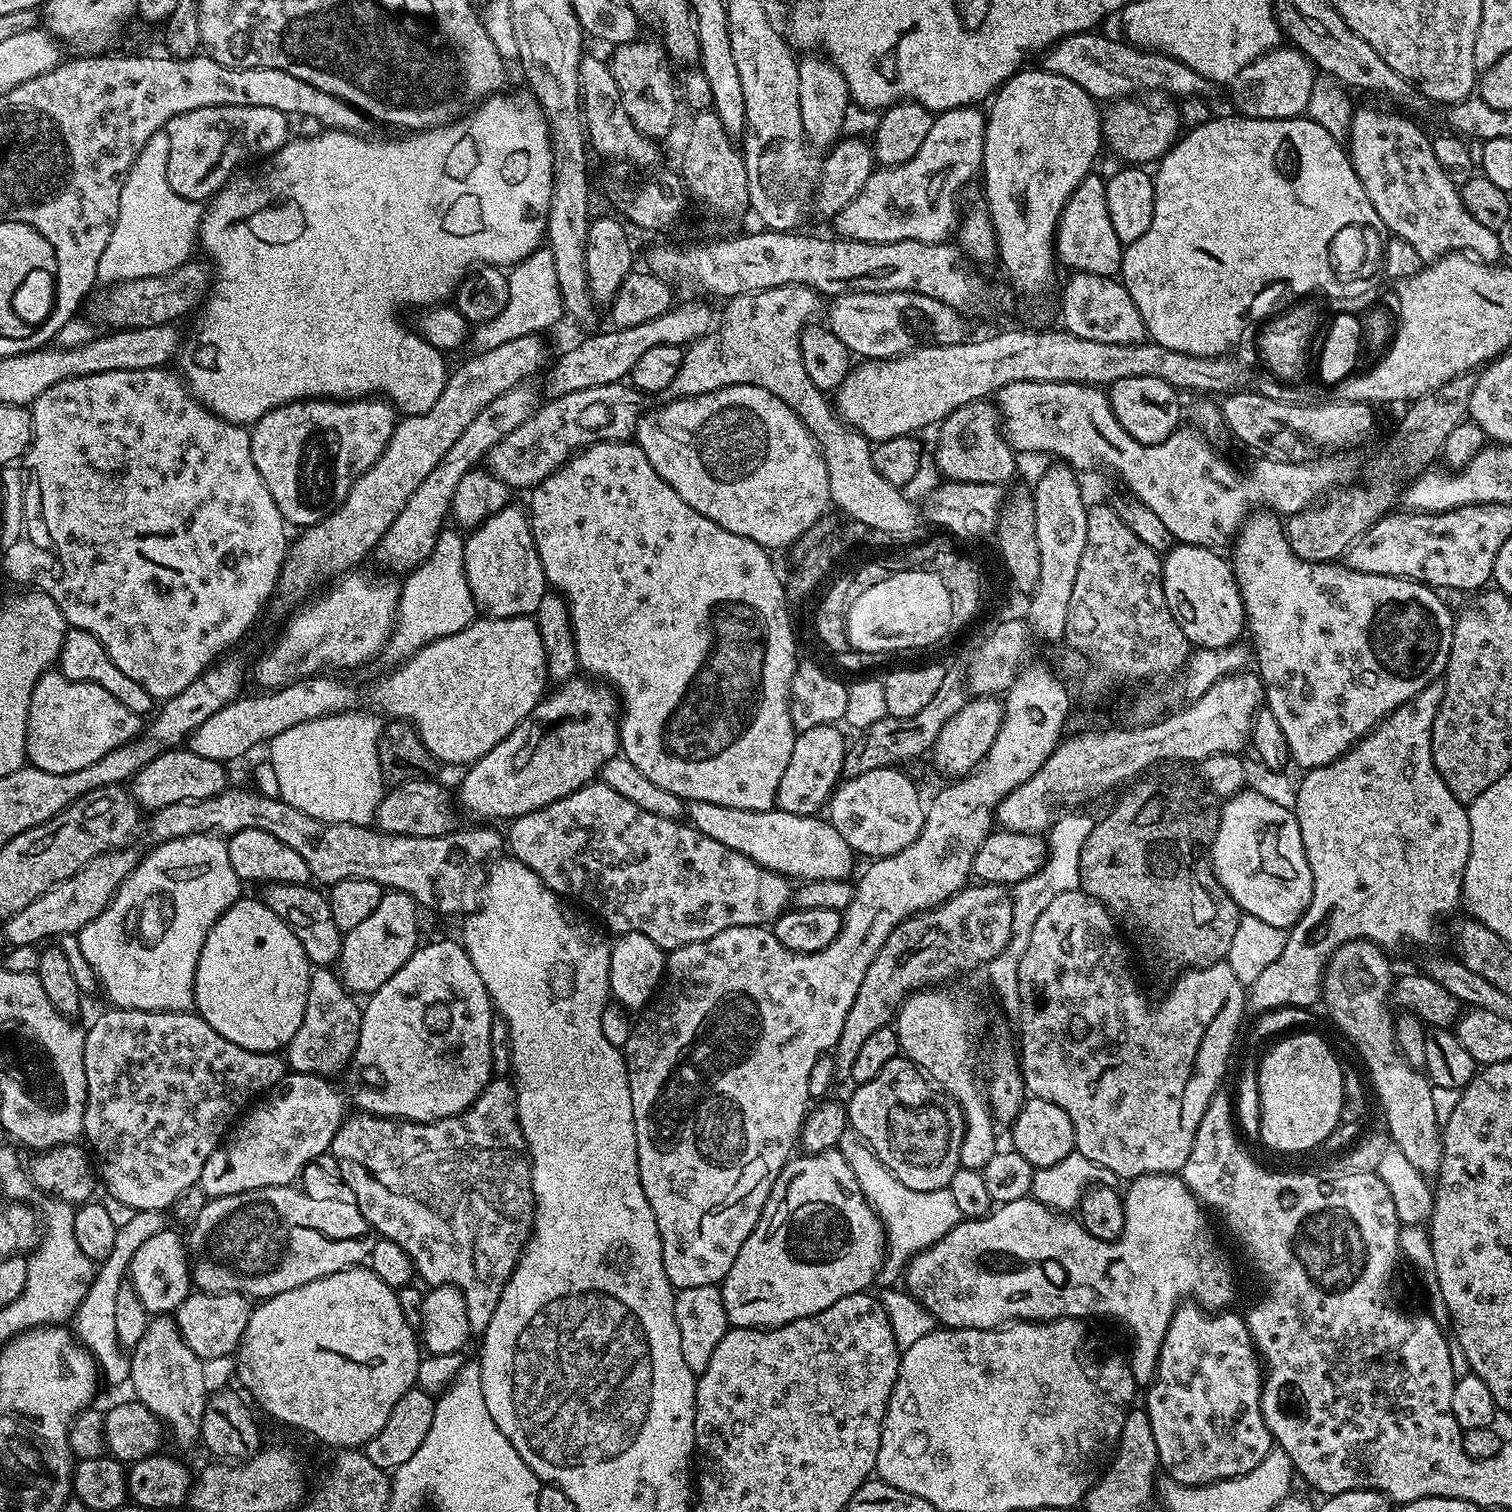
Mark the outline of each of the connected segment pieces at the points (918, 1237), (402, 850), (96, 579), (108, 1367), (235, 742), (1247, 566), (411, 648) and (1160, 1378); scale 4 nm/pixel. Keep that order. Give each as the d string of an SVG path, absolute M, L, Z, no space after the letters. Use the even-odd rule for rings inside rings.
M849 1130L842 1134L838 1151L842 1154L842 1158L846 1158L846 1162L850 1162L850 1170L854 1170L854 1178L858 1178L862 1194L882 1222L886 1256L889 1261L907 1261L923 1248L932 1247L955 1224L960 1223L962 1217L958 1206L954 1206L952 1192L947 1188L923 1192L910 1190L910 1186L902 1186L902 1182L898 1182L898 1178L892 1176L890 1169L868 1149L868 1145L855 1132Z
M229 786L225 788L222 794L218 794L214 798L206 798L205 800L187 800L186 802L174 802L170 806L162 806L161 808L155 809L151 813L152 816L147 817L146 820L146 832L148 828L148 836L152 839L151 843L153 845L165 844L170 842L174 838L186 838L187 836L193 836L194 834L219 834L221 837L227 838L234 835L238 830L246 830L247 828L261 828L266 830L266 834L274 834L274 838L278 838L278 842L286 842L286 846L290 846L290 850L295 850L297 854L302 858L302 862L306 862L306 866L310 870L312 875L312 880L315 881L317 885L320 886L331 886L342 882L346 878L366 878L370 882L378 882L380 887L385 890L395 890L398 892L405 892L406 895L411 896L413 900L416 901L417 905L421 909L433 908L436 912L445 912L446 915L452 916L455 912L460 912L464 908L464 868L459 864L458 861L452 860L452 851L455 848L460 848L460 852L464 856L469 856L472 860L484 860L487 856L495 857L496 851L499 848L503 849L506 844L505 837L500 836L495 832L495 827L492 826L472 826L476 828L468 828L463 832L463 830L457 831L455 835L449 834L447 836L392 836L389 832L381 832L372 826L361 826L358 824L324 824L320 820L315 820L310 818L310 814L302 814L302 810L294 810L294 806L290 806L285 800L281 800L274 796L261 796L259 791L250 790L247 792L244 788L235 788L235 786Z
M167 367L151 368L150 370L110 370L102 374L86 374L85 376L66 378L54 386L50 386L50 390L43 392L30 405L32 444L27 451L31 455L31 463L35 465L36 473L40 475L40 484L44 489L45 515L48 518L58 518L60 516L60 518L64 518L62 522L70 522L70 518L82 518L84 532L88 532L88 558L94 558L94 562L90 562L90 566L88 566L88 576L72 578L72 596L76 596L76 600L68 600L68 604L64 604L64 619L68 621L71 627L94 633L98 638L98 642L102 642L106 646L110 658L114 658L114 666L118 666L118 670L123 670L129 678L134 678L134 682L138 682L138 686L142 686L153 698L160 702L182 694L182 690L186 690L186 686L190 686L190 682L194 682L194 678L201 676L207 668L211 668L218 658L223 657L225 653L232 650L232 647L251 630L252 623L259 618L260 611L264 608L264 603L273 599L276 583L280 577L280 567L284 565L284 557L287 556L290 547L290 535L288 536L287 532L289 529L286 527L285 518L278 510L274 498L270 498L270 490L266 490L266 482L262 482L262 474L258 474L258 466L254 466L254 458L250 450L252 437L249 429L239 424L226 422L221 416L215 416L211 410L205 408L199 400L193 397L192 393L188 391L188 385L175 371L173 371L174 373L168 371L172 370Z
M136 1212L126 1226L116 1229L114 1234L114 1250L110 1250L110 1258L106 1258L95 1269L93 1284L84 1296L72 1319L72 1330L77 1341L95 1357L97 1367L107 1380L112 1384L127 1383L130 1378L129 1366L131 1359L122 1351L115 1333L115 1299L118 1298L118 1290L125 1279L130 1262L134 1258L134 1250L154 1238L154 1234L165 1231L165 1213L159 1212Z
M317 674L311 678L294 680L283 688L265 691L264 696L241 695L240 699L222 706L218 714L206 718L198 730L190 737L190 751L202 754L202 758L214 758L221 762L236 760L244 756L259 740L270 742L282 730L290 730L290 726L298 726L307 720L330 716L334 712L342 712L353 707L356 696L340 680L331 680L331 675Z
M1256 510L1249 515L1236 533L1231 545L1230 563L1232 573L1236 576L1236 585L1240 588L1240 597L1244 603L1246 632L1254 649L1254 668L1264 683L1264 698L1267 708L1273 712L1286 736L1286 746L1291 763L1301 764L1301 769L1325 768L1333 764L1343 752L1349 752L1356 741L1372 731L1385 716L1400 704L1404 704L1414 694L1418 694L1426 686L1437 683L1443 677L1444 667L1450 658L1450 642L1454 627L1454 612L1448 609L1437 589L1422 584L1418 580L1410 580L1403 576L1387 576L1386 574L1362 574L1340 562L1321 562L1319 560L1303 560L1294 554L1288 541L1288 533L1281 517L1267 510Z
M445 527L436 537L432 555L403 577L400 601L396 607L396 625L392 627L392 637L384 645L383 659L391 662L409 660L422 646L443 636L458 634L458 630L470 626L477 619L478 609L464 573L465 537L451 527Z
M1185 1302L1170 1318L1170 1326L1158 1354L1156 1375L1147 1385L1150 1430L1154 1430L1154 1446L1158 1446L1159 1467L1164 1468L1167 1479L1196 1488L1200 1484L1213 1484L1242 1474L1250 1474L1266 1454L1270 1454L1274 1441L1262 1418L1262 1390L1264 1373L1262 1361L1252 1343L1247 1319L1235 1316L1232 1310L1213 1314L1195 1302Z

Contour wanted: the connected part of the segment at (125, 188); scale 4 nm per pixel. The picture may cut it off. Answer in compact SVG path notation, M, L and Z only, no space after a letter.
M163 131L155 132L132 160L122 186L122 198L118 202L114 234L110 234L110 242L106 242L102 258L98 258L97 281L165 276L179 264L193 259L192 247L195 249L198 244L202 208L197 201L182 198L182 194L174 194L174 190L170 190L170 182L166 178L169 158L170 138L167 131Z

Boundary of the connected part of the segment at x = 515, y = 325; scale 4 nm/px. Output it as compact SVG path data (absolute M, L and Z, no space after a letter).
M541 246L535 252L531 252L520 264L511 265L508 272L508 285L510 286L510 298L506 302L502 314L498 314L498 318L490 318L490 322L475 325L474 331L471 333L471 343L473 345L476 343L477 349L503 346L504 343L511 342L514 338L547 333L547 328L552 328L560 319L565 319L564 299L558 284L558 270L554 270L554 254L551 248Z

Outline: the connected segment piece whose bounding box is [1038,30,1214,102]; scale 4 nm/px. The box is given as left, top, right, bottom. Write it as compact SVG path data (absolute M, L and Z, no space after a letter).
M1093 30L1062 38L1044 49L1038 60L1039 67L1050 74L1062 74L1070 78L1070 82L1078 82L1078 86L1082 86L1082 90L1086 90L1097 102L1148 94L1144 92L1165 92L1168 95L1165 97L1168 98L1211 97L1213 81L1207 80L1190 66L1178 62L1172 56L1165 56L1162 52L1137 48L1120 38L1111 40L1102 33L1103 31Z

